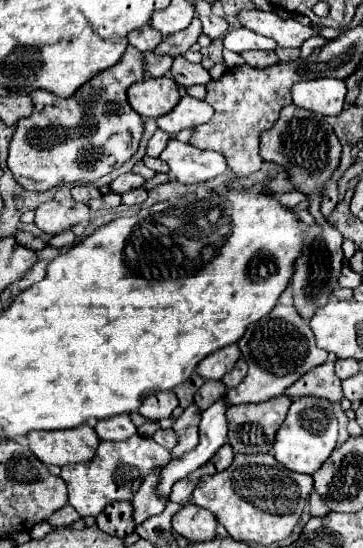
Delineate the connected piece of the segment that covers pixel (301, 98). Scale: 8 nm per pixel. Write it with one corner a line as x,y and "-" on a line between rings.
319,78
301,84
293,84
291,98
293,104
315,114
337,116
343,110
345,102
345,82
335,78

